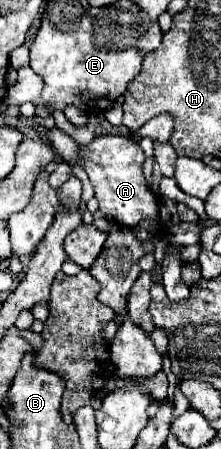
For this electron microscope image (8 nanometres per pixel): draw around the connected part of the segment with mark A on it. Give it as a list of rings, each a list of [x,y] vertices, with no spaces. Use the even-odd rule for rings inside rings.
[[[57,127],[45,131],[45,141],[53,147],[53,151],[57,151],[57,155],[65,163],[77,163],[87,171],[91,185],[95,187],[99,211],[109,221],[125,225],[125,227],[137,227],[137,223],[143,219],[153,219],[153,221],[159,219],[157,215],[159,201],[151,193],[145,181],[143,165],[141,165],[145,161],[145,153],[139,145],[135,145],[123,135],[101,135],[101,137],[95,137],[87,145],[79,145],[75,143],[73,137],[69,137],[65,131]]]

